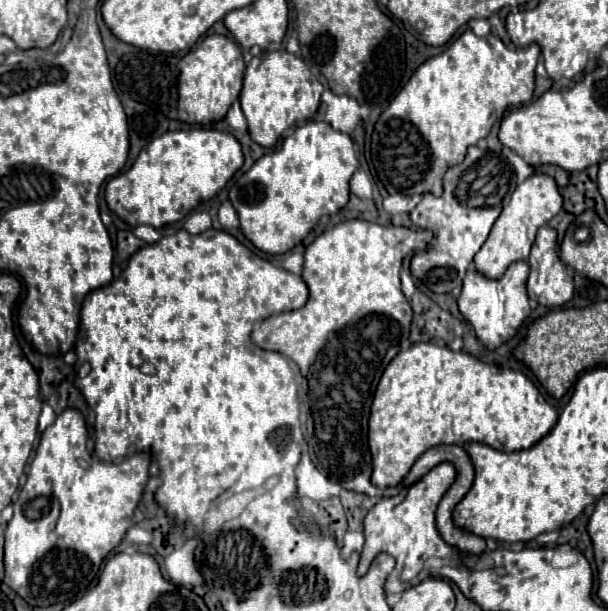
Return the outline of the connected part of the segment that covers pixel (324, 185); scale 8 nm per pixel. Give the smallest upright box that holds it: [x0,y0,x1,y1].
[230,121,358,253]

